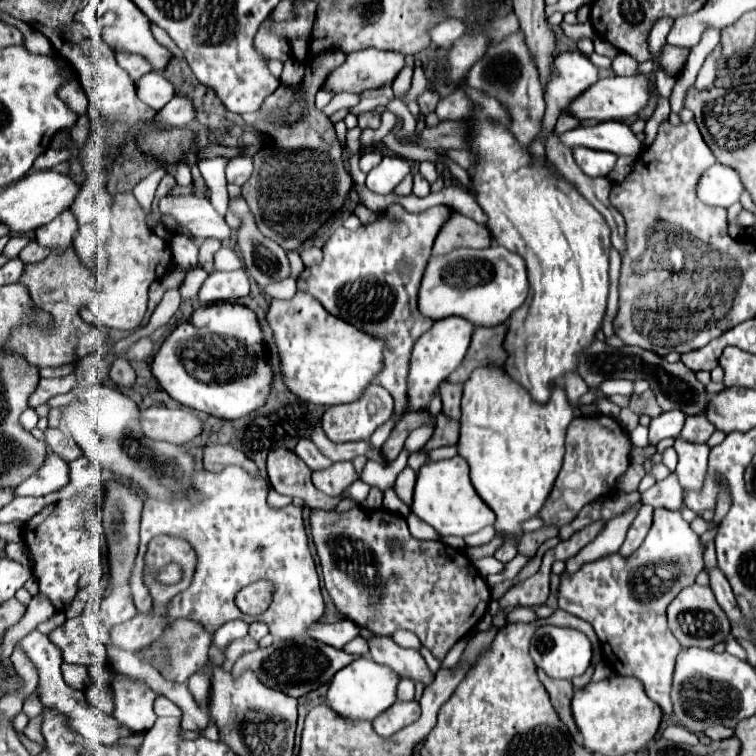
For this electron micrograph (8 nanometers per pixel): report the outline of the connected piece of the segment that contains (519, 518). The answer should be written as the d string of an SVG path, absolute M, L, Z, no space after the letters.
M481 366L465 382L457 450L469 462L477 494L497 514L495 530L499 534L521 536L521 522L541 510L561 470L565 430L573 418L575 410L563 388L555 388L547 404L535 404L531 394L519 388L501 366Z

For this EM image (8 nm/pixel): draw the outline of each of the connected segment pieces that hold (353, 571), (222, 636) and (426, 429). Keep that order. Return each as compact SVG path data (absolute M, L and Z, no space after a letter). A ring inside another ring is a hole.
M351 508L347 512L327 512L327 510L311 510L309 516L313 542L317 546L317 554L323 568L325 588L335 604L335 608L343 614L343 618L359 624L359 628L367 628L379 636L391 636L395 630L411 630L421 640L421 646L431 650L437 660L443 660L451 646L459 642L479 620L485 616L491 590L485 580L479 576L471 560L457 548L451 548L437 540L415 540L407 530L407 522L401 514L389 512L387 508L367 510L367 508ZM321 518L331 522L327 526L327 548L319 552L319 534L321 534ZM397 538L403 546L399 550L389 550L387 540Z
M241 620L227 622L227 624L223 624L223 626L213 634L211 644L217 646L219 650L227 650L227 646L229 646L233 640L247 636L247 628L249 628L249 626L247 626L245 622L241 622Z
M421 426L421 428L413 430L413 432L409 434L407 442L405 442L405 450L407 450L407 454L419 452L419 450L427 444L427 440L431 438L431 434L433 434L433 428L431 428L431 426Z

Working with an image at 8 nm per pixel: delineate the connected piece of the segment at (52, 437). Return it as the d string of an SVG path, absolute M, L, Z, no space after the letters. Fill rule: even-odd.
M47 428L45 430L45 440L49 444L49 448L59 454L63 460L75 460L81 456L81 448L75 444L75 440L71 438L71 434L63 428Z

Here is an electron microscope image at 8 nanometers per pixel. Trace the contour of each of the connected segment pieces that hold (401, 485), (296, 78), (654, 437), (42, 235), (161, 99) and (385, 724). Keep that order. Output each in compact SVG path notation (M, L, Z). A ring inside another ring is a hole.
M406 466L397 476L395 486L393 486L393 490L397 492L397 496L399 496L407 506L411 506L411 500L413 500L416 477L416 472L409 466Z
M289 58L285 64L283 64L283 72L281 72L281 84L297 84L303 80L303 64L297 62L295 58Z
M675 410L663 412L657 418L651 418L651 424L649 424L649 442L655 446L663 438L677 438L681 428L683 428L683 422L685 422L683 412L675 412Z
M71 210L61 212L51 224L45 224L35 232L35 238L41 246L49 248L65 248L71 244L73 234L77 232L77 220Z
M149 72L137 80L137 96L153 110L161 110L175 96L175 88L161 74Z
M397 700L391 708L387 708L387 712L383 712L383 716L379 716L379 720L373 720L373 728L379 736L389 738L403 726L413 724L417 718L419 718L419 702L417 700L411 700L411 702Z

